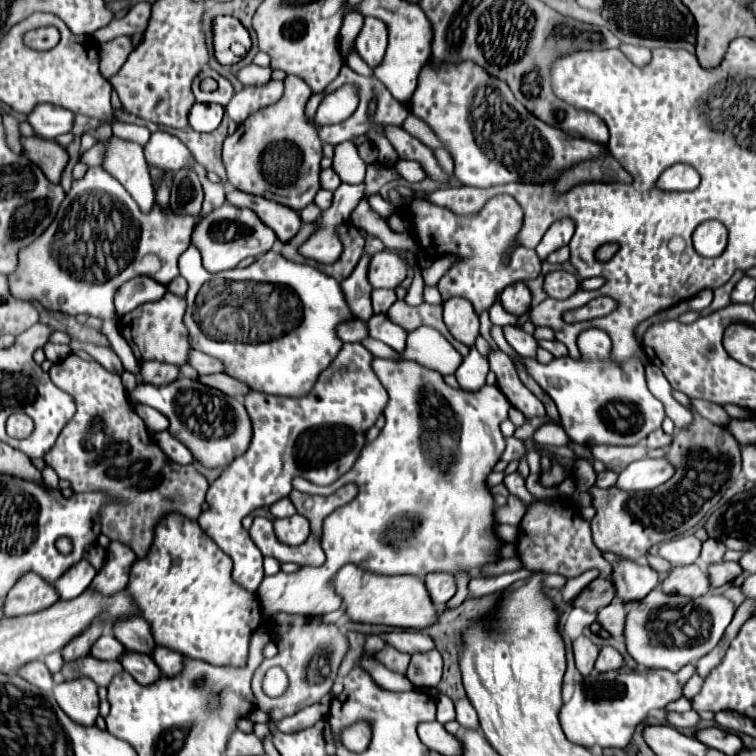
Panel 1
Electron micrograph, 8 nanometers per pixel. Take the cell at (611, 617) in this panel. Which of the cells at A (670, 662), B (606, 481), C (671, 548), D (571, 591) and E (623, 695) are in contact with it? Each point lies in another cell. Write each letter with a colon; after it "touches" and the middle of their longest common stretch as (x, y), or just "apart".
A: touches (624, 621)
B: apart
C: apart
D: apart
E: apart

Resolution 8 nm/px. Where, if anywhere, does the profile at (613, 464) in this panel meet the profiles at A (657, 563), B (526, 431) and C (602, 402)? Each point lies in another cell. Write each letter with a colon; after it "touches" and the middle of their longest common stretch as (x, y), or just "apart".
A: apart
B: apart
C: touches (617, 445)

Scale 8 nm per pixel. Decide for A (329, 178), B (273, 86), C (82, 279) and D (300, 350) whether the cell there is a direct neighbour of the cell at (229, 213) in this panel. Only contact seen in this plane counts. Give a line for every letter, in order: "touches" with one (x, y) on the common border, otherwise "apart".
A: apart
B: apart
C: touches (192, 232)
D: touches (204, 265)

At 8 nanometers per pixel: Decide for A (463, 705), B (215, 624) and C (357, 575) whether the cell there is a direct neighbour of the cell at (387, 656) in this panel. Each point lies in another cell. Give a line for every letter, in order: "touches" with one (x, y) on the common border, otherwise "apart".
A: apart
B: apart
C: apart

